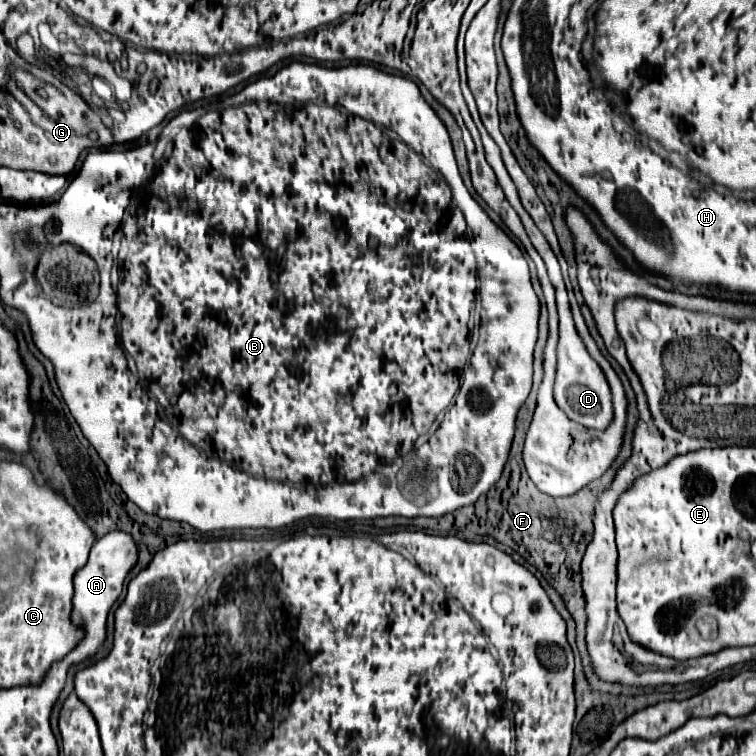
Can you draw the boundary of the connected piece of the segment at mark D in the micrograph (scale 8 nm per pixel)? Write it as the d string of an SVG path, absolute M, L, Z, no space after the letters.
M465 93L465 99L467 99L467 105L469 105L469 111L471 111L471 117L481 133L481 139L483 139L483 147L485 147L485 157L487 157L487 163L491 165L491 169L495 171L497 175L497 181L507 197L507 201L511 203L511 207L517 211L517 215L521 217L523 225L525 225L525 231L531 239L531 243L535 245L537 253L541 255L541 259L545 261L545 267L547 267L547 273L549 273L549 279L555 287L555 293L557 293L557 311L559 311L559 343L557 343L557 375L555 375L555 387L553 387L553 397L555 397L555 403L567 413L569 419L589 427L589 429L605 429L605 425L609 425L609 421L613 419L613 405L611 405L611 393L609 393L609 385L605 381L605 375L601 373L599 365L591 359L591 355L587 353L583 341L579 339L577 331L575 331L575 325L573 325L573 317L571 317L571 309L569 309L569 301L567 301L567 291L565 291L565 283L563 283L563 277L561 277L561 269L559 269L559 263L557 263L557 257L555 253L551 251L549 243L545 241L545 237L541 235L541 231L535 227L533 219L529 217L529 213L525 213L521 201L519 201L519 195L517 195L517 189L501 161L501 153L497 149L497 143L489 137L489 133L485 131L479 115L477 115L477 107L475 107L475 101L471 99L469 93Z

